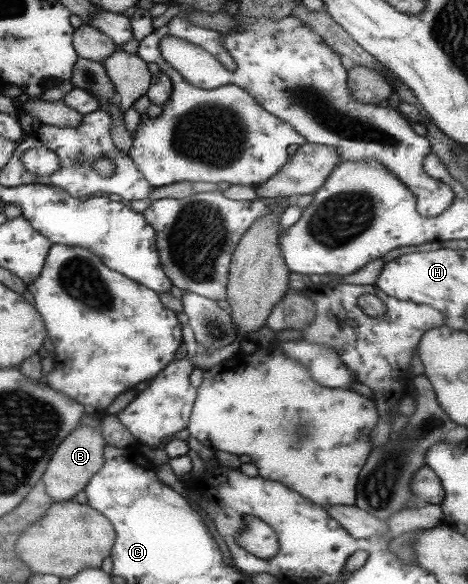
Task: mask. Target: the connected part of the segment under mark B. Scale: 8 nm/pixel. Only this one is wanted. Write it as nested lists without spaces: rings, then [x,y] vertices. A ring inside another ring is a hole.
[[[78,425],[58,445],[49,459],[47,469],[42,474],[41,482],[45,485],[45,492],[52,502],[70,500],[88,483],[100,467],[103,466],[103,449],[105,442],[102,439],[100,428]]]

